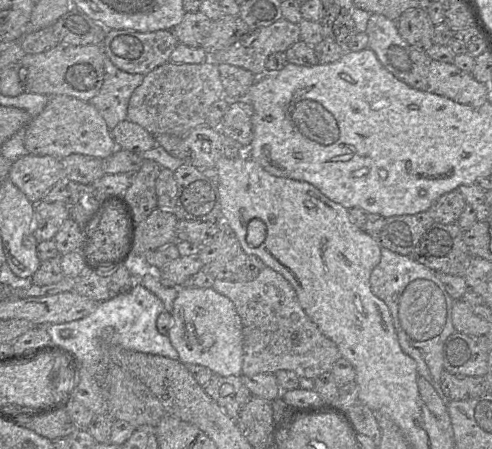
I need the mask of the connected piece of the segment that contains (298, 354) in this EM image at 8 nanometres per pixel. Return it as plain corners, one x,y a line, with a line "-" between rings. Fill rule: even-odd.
265,267
257,278
248,282
230,282
215,279
212,288
228,297
234,304
243,327
242,375
275,374
280,370
293,371
300,378
315,379
330,372
341,357
336,344
326,337
302,309
292,285
278,272

